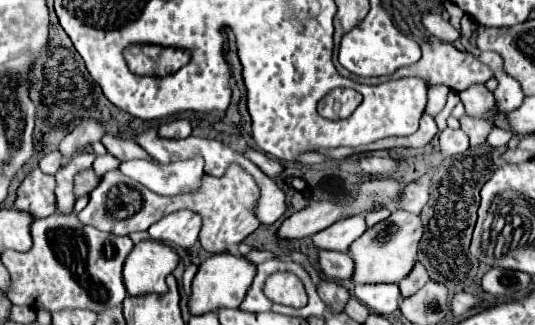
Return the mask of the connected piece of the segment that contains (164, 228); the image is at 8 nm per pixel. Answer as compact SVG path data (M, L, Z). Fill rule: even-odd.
M193 211L171 213L149 227L149 235L153 239L169 241L185 249L191 249L197 243L199 231L201 231L201 217L195 215Z

